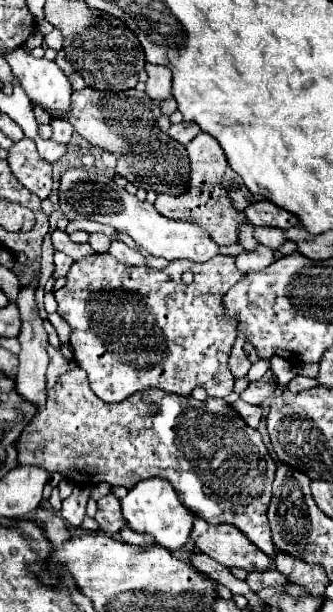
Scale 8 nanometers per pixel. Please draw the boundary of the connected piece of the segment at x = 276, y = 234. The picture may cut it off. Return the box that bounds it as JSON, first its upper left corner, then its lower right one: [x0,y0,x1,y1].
[254,227,286,249]

